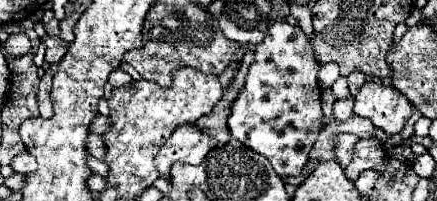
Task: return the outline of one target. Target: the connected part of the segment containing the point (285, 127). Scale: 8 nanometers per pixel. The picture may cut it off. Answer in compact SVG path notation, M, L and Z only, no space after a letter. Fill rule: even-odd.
M273 23L269 35L257 45L255 63L243 91L235 99L229 115L231 137L245 147L267 157L277 175L299 177L309 151L321 129L321 89L317 85L319 63L301 27Z

